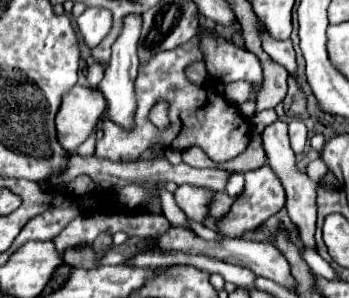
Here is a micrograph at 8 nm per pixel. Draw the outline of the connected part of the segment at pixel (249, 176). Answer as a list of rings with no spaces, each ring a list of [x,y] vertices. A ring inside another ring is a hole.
[[[261,166],[259,170],[245,172],[245,188],[239,198],[235,198],[229,214],[225,218],[219,218],[217,230],[225,238],[241,238],[245,232],[257,230],[263,222],[267,222],[273,214],[277,214],[285,206],[285,188],[281,186],[281,180],[271,170],[271,166]]]

